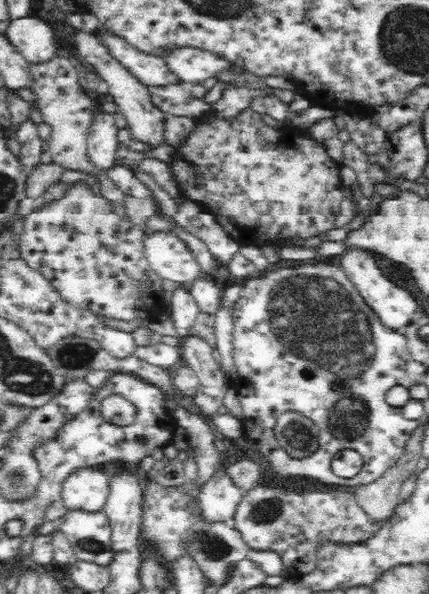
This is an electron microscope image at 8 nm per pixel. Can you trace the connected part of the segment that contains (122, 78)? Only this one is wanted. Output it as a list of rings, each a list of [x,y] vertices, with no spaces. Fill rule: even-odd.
[[[74,28],[72,30],[72,40],[74,40],[76,52],[80,54],[80,58],[84,60],[84,63],[91,64],[100,79],[108,84],[108,93],[112,96],[113,102],[118,105],[118,112],[126,119],[128,123],[126,128],[135,140],[146,144],[148,148],[157,149],[167,144],[165,133],[168,115],[159,110],[151,101],[151,94],[148,92],[147,86],[141,83],[120,61],[116,60],[116,57],[110,54],[108,47],[98,41],[96,33]]]

